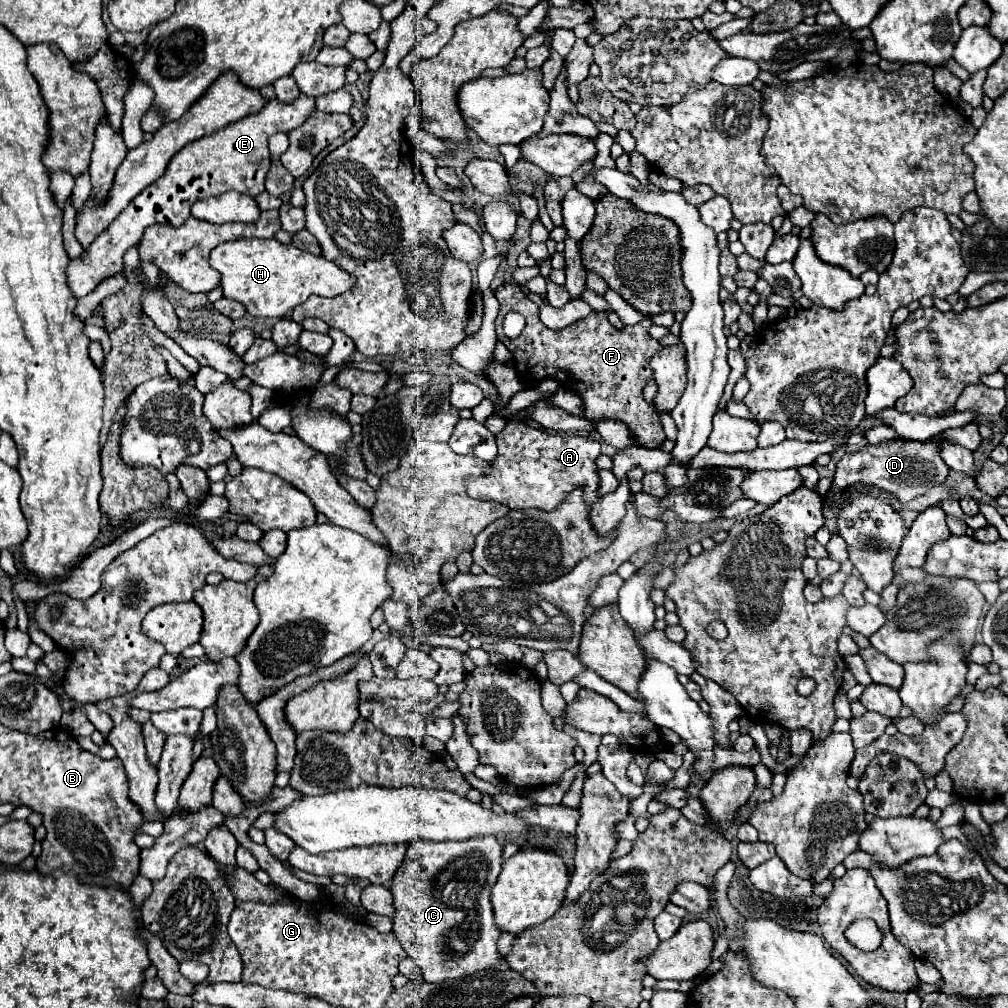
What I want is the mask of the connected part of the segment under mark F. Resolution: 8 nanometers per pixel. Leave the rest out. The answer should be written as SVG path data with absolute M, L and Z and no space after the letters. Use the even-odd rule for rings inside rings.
M517 284L499 286L495 290L495 298L501 306L495 320L497 338L509 348L525 388L553 378L561 388L575 390L583 398L585 416L589 420L621 420L645 448L657 448L665 440L655 408L643 398L643 386L651 378L649 360L663 348L647 332L651 326L649 318L635 326L617 330L611 326L605 312L593 310L587 318L581 318L561 330L549 330L539 320L539 306L527 298ZM507 312L519 312L527 320L521 336L513 340L503 336L503 318Z

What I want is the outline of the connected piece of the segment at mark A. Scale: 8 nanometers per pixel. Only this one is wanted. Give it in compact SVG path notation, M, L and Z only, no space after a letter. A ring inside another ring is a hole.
M507 418L507 426L499 434L495 434L495 442L497 458L489 462L489 472L467 484L471 498L493 500L505 504L511 510L553 510L575 488L583 488L585 502L589 506L601 498L601 494L597 492L599 474L595 464L597 456L601 454L597 440L577 434L557 434L551 430L533 428L525 420Z

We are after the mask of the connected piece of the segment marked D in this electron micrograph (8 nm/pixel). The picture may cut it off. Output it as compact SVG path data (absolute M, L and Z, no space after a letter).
M895 440L889 444L863 446L853 454L845 454L837 464L835 486L847 488L853 482L871 482L877 484L891 494L895 494L903 502L911 502L913 498L925 494L931 486L945 482L951 470L941 460L941 454L933 442L913 442L913 440Z

